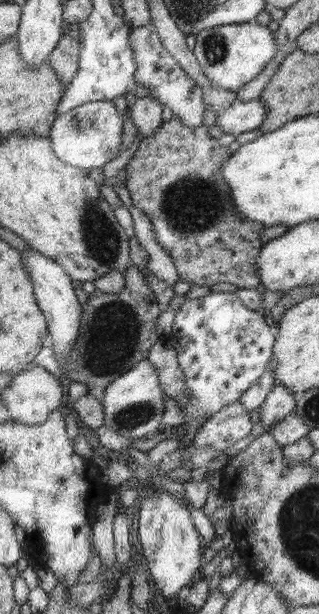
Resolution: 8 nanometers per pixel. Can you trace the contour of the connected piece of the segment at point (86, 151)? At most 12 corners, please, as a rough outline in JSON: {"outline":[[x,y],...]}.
{"outline":[[112,101],[87,102],[51,126],[55,154],[78,170],[120,152]]}

